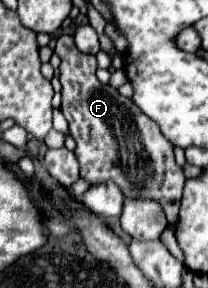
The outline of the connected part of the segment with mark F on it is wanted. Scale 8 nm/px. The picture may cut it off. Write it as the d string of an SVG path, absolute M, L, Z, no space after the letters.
M60 35L54 53L62 59L60 109L68 121L68 131L76 141L74 153L80 163L82 179L90 185L114 181L124 197L144 197L160 203L172 225L178 219L182 187L186 181L174 161L174 145L158 131L158 123L144 115L132 99L120 97L118 89L98 81L96 57L78 51L72 35Z

